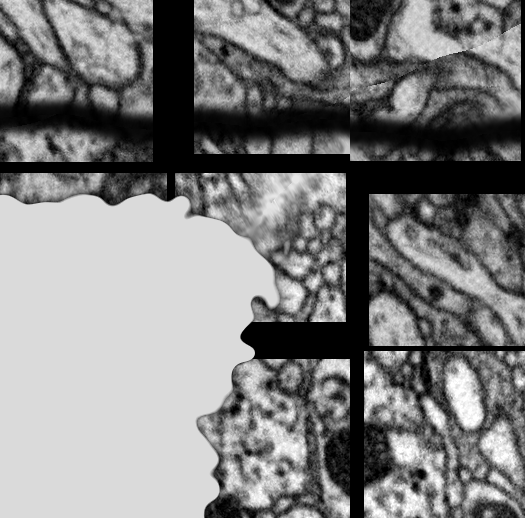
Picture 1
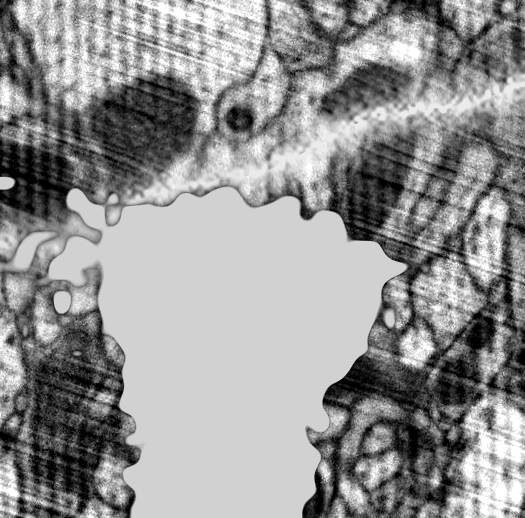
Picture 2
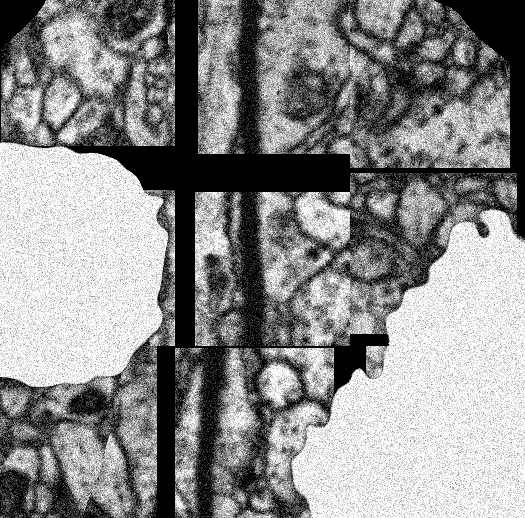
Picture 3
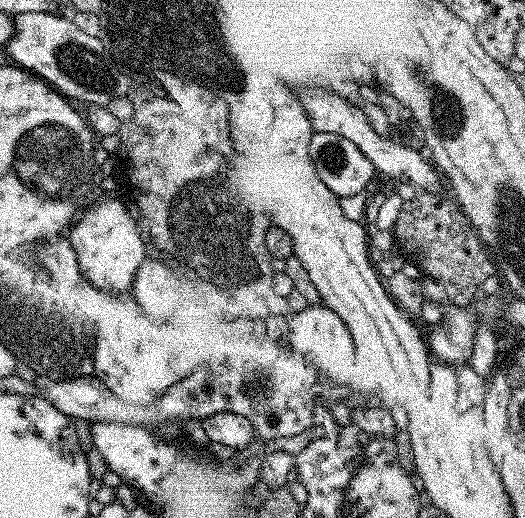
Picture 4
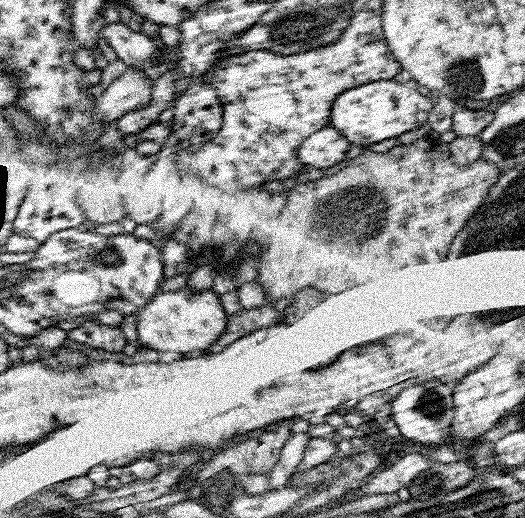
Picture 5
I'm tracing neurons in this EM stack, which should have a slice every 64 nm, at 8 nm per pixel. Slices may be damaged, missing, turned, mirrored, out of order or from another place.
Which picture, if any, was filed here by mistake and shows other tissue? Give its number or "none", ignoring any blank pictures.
2

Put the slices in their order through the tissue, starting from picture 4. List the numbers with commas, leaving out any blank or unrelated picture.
4, 5, 3, 1

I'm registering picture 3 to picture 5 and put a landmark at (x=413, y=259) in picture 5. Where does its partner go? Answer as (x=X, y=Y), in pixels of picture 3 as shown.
(x=188, y=455)

